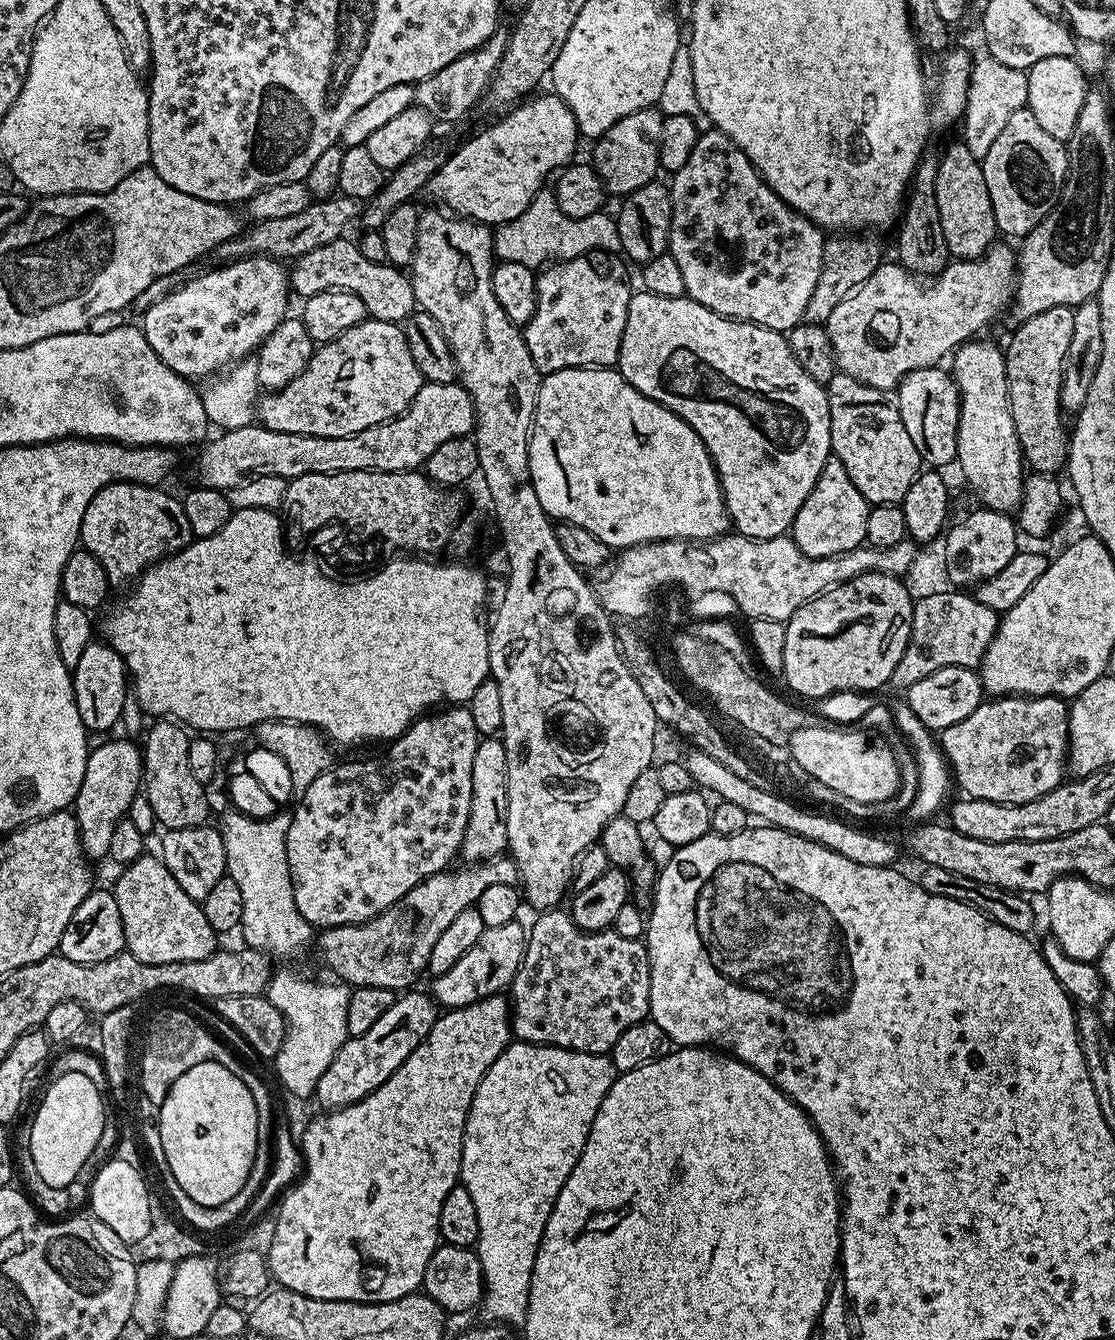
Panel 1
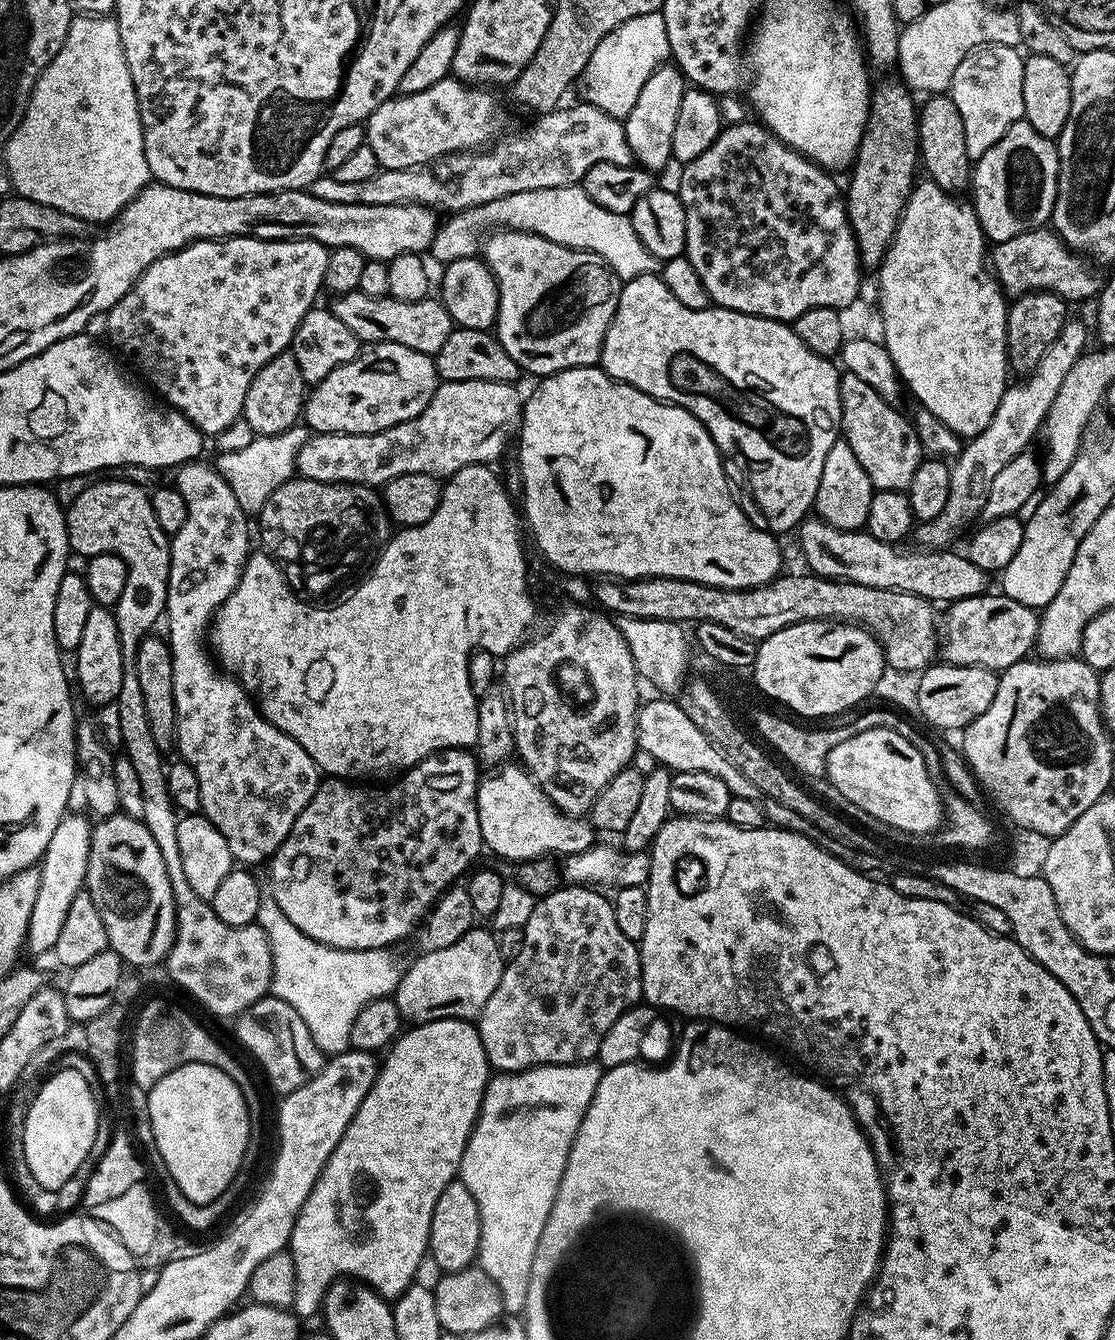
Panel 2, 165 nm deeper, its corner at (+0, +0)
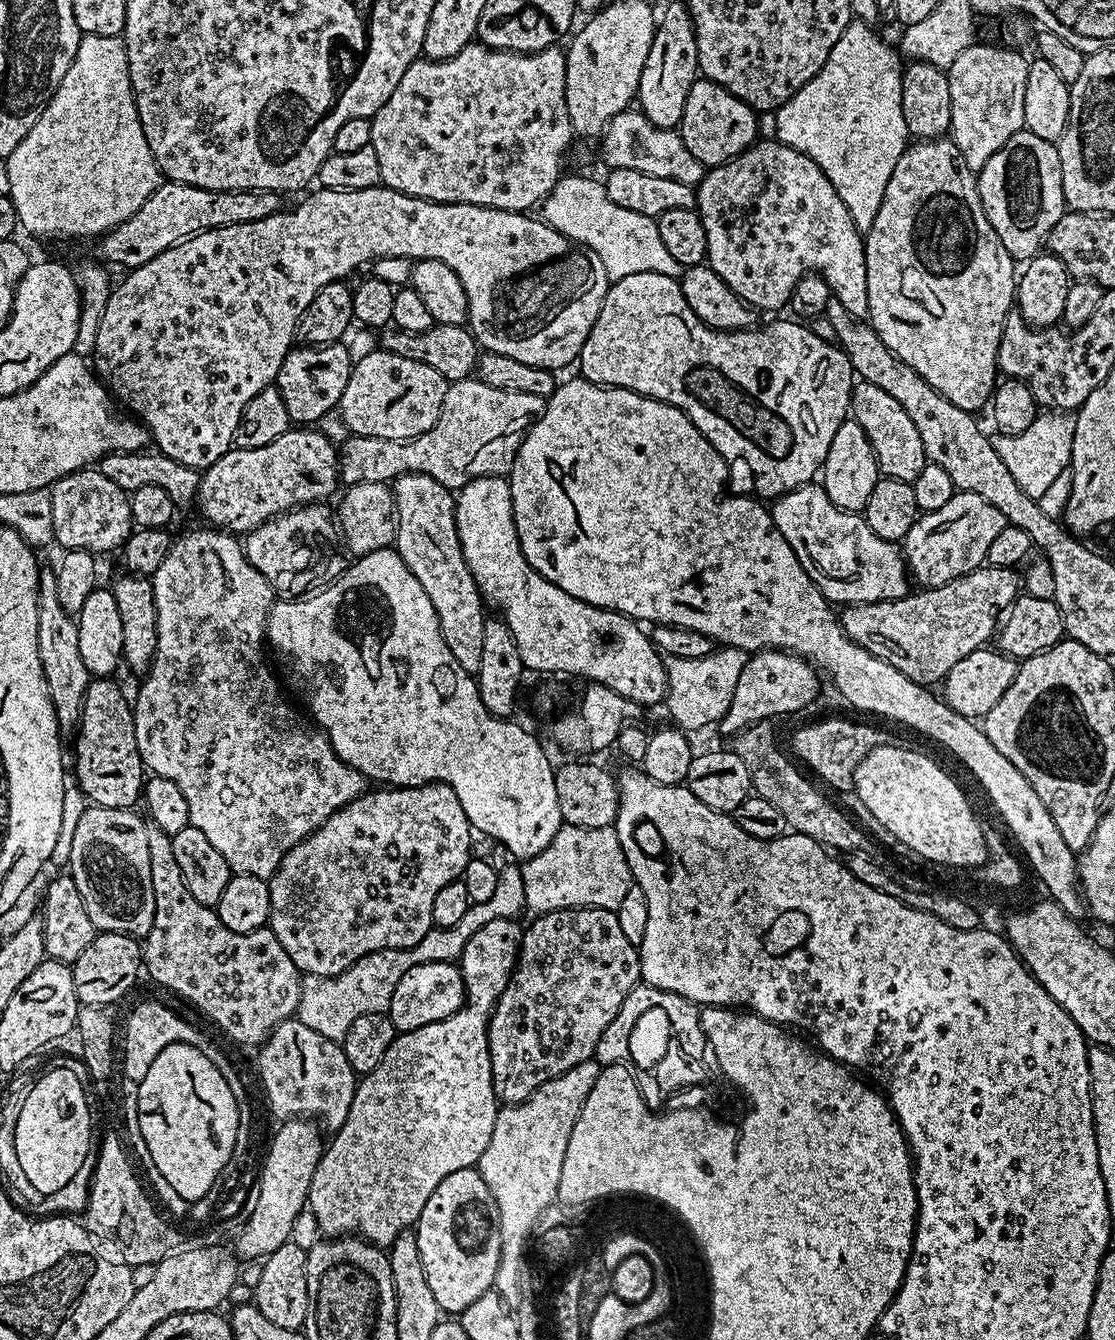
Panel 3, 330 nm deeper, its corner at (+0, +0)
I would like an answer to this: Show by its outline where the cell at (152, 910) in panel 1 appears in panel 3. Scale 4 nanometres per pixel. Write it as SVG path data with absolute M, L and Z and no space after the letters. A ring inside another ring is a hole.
M88 806L88 809L76 820L76 825L72 828L72 845L68 848L68 864L70 875L74 886L78 886L78 894L82 894L82 902L86 906L86 914L90 914L90 922L96 928L97 933L113 932L114 934L126 934L143 938L148 935L148 931L154 926L154 886L150 882L150 846L148 845L149 825L143 815L135 816L135 811L126 808L97 808Z

